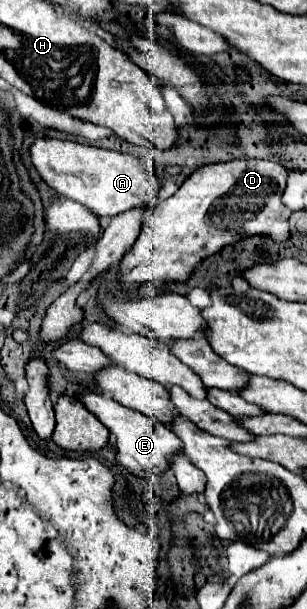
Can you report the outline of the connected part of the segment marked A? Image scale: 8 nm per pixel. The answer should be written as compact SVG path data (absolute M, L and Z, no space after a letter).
M38 138L30 144L30 158L42 180L58 194L72 198L98 216L116 216L136 206L158 206L158 178L136 156L58 138Z

